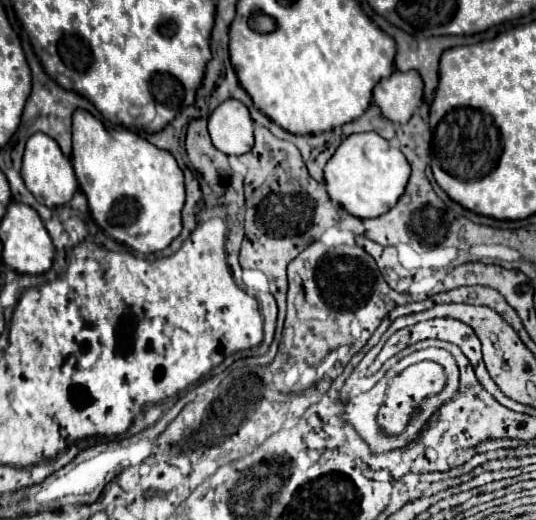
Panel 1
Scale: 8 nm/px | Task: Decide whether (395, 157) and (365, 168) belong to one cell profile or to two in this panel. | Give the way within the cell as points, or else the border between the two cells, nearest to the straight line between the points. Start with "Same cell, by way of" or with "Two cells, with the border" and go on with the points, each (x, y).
Same cell, by way of (394, 168)

